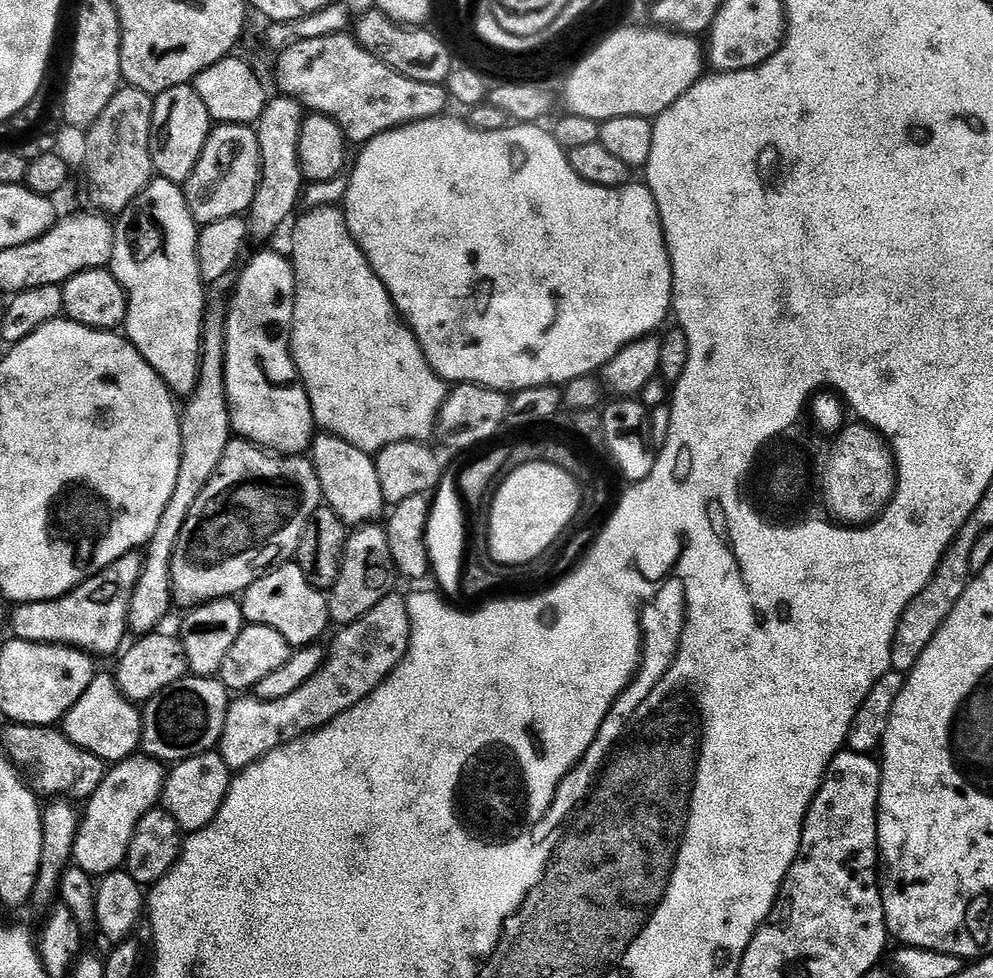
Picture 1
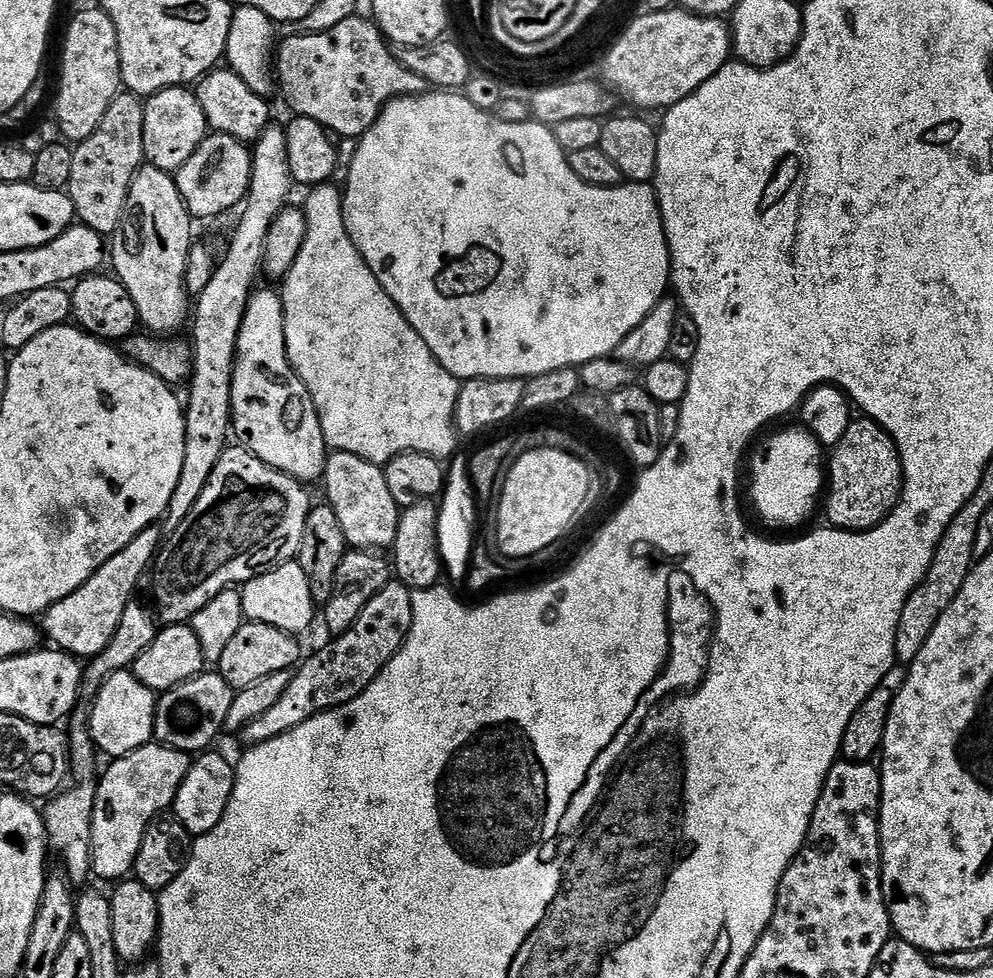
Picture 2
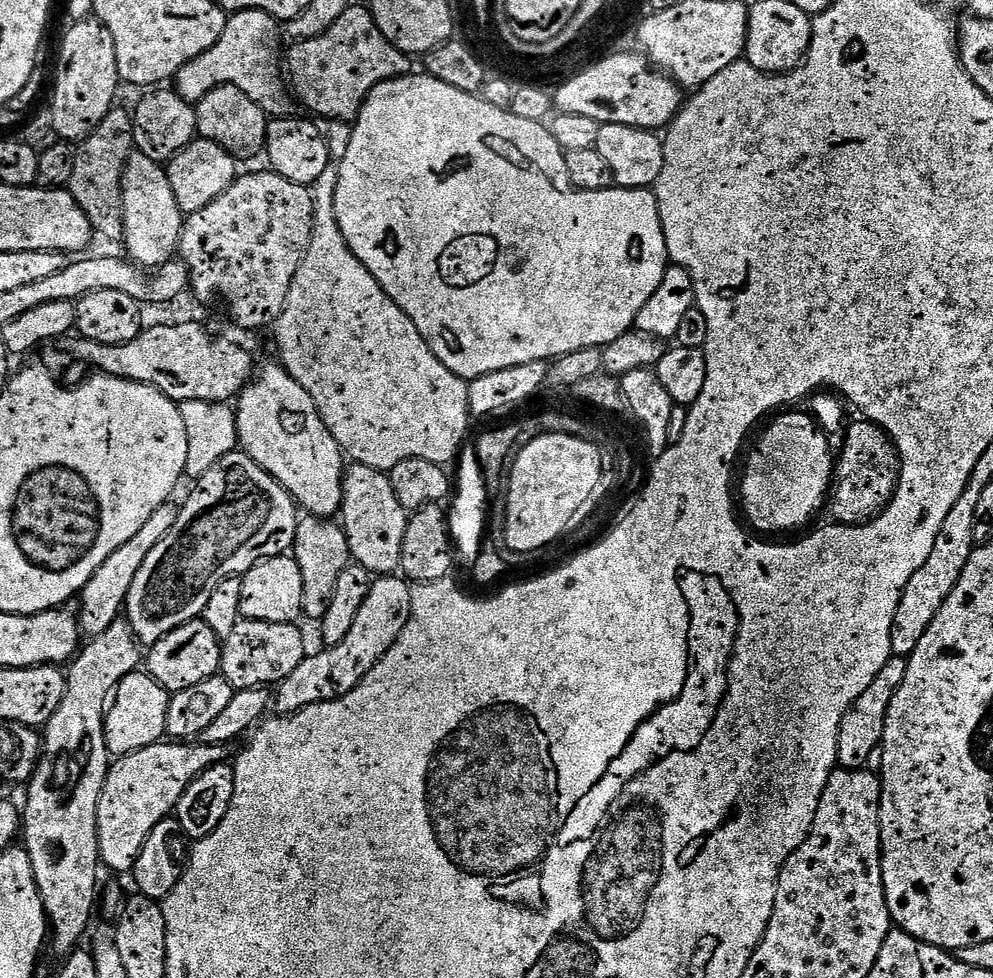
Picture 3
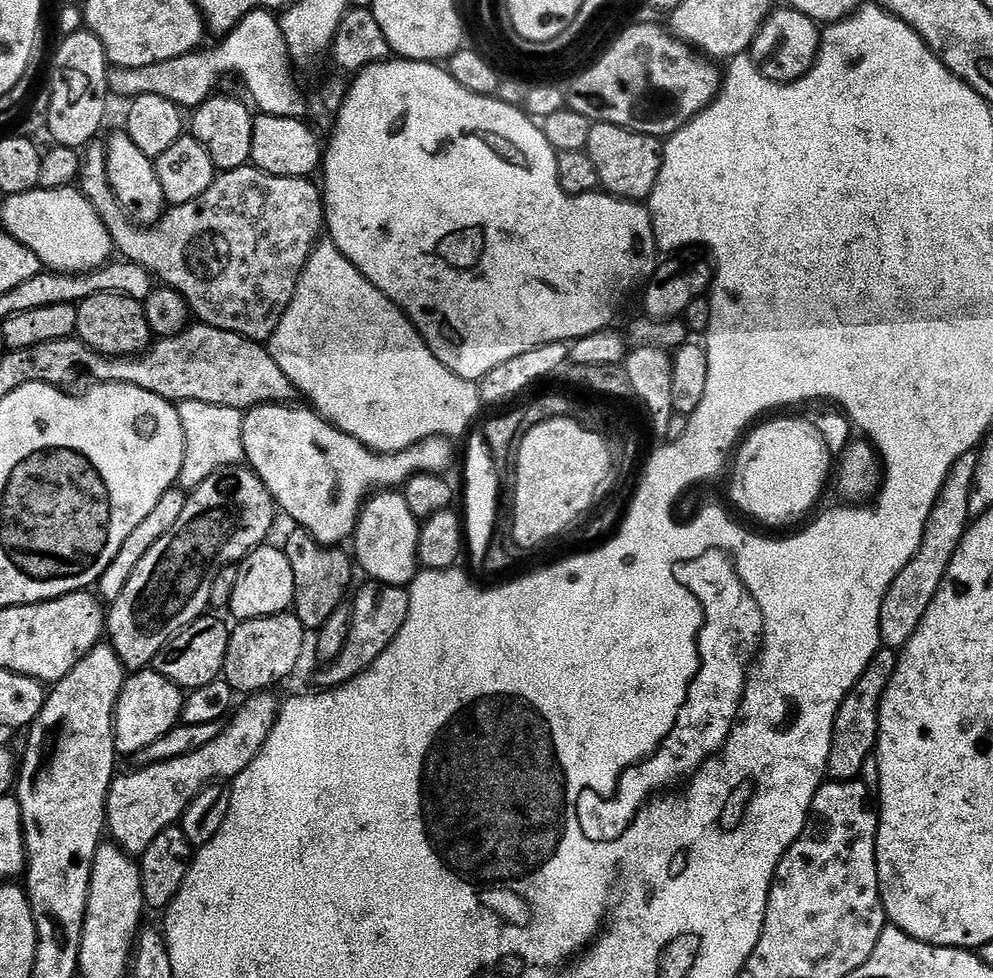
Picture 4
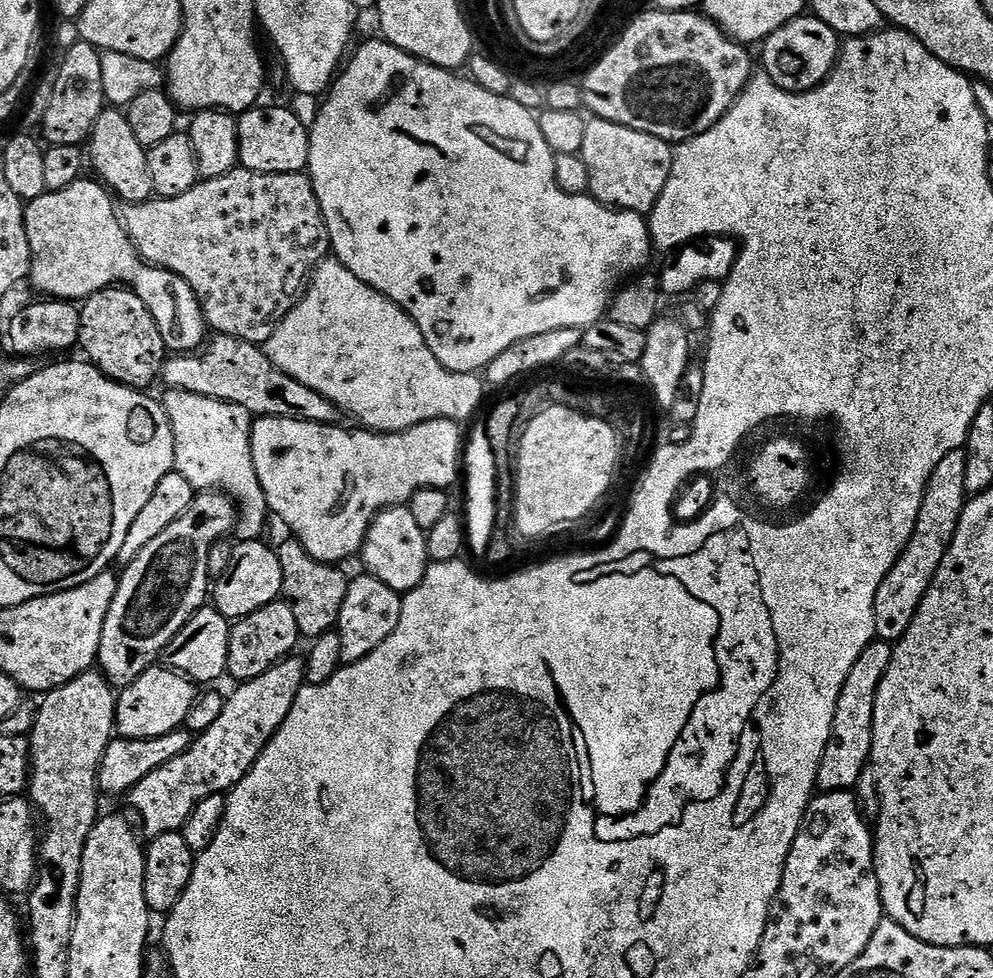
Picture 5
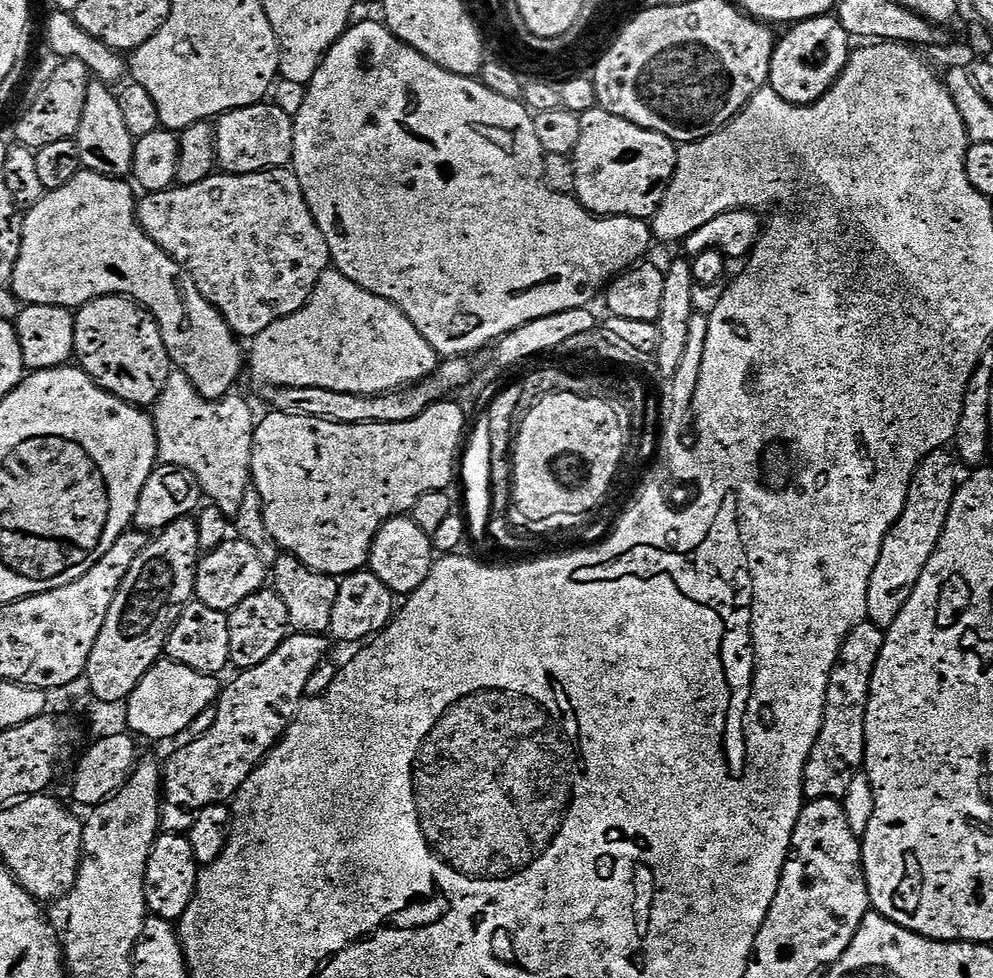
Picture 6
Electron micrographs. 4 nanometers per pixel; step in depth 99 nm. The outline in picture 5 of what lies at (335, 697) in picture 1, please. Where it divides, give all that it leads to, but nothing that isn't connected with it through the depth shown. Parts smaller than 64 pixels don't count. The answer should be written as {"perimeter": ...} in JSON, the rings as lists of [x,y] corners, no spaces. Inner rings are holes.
{"perimeter":[[[361,574],[352,576],[346,590],[346,602],[342,602],[338,633],[341,638],[341,658],[344,664],[353,664],[366,654],[378,650],[390,634],[394,634],[394,626],[398,626],[398,618],[402,618],[401,593],[390,590],[386,582],[378,578]]]}

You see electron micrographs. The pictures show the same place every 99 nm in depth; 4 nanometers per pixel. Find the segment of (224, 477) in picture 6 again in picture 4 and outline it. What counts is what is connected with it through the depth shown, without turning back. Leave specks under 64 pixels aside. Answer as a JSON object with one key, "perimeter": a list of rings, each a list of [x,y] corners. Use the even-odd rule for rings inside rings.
{"perimeter":[[[193,400],[181,401],[177,408],[184,438],[183,464],[178,484],[181,489],[191,492],[210,474],[222,467],[235,467],[245,459],[244,414],[241,409],[214,406]]]}

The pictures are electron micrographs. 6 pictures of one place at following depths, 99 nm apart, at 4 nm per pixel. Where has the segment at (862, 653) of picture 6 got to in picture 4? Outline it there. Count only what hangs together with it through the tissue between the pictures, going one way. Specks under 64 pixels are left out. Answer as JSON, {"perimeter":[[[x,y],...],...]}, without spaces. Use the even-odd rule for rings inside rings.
{"perimeter":[[[881,647],[880,651],[874,654],[870,666],[866,666],[862,678],[858,678],[858,682],[842,702],[832,731],[827,770],[831,779],[854,780],[861,775],[860,771],[867,764],[869,767],[870,757],[876,750],[876,735],[880,733],[880,703],[890,678],[894,678],[897,659],[897,649]]]}

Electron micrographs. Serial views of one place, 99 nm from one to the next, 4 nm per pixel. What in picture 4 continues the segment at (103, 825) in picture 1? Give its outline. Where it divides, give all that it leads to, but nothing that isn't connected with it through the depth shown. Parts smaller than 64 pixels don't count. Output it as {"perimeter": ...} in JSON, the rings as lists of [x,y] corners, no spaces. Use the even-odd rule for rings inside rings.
{"perimeter":[[[271,691],[249,695],[245,699],[248,701],[241,708],[239,705],[235,709],[234,715],[224,724],[222,734],[218,734],[218,738],[214,738],[214,742],[206,742],[206,746],[202,746],[182,758],[174,758],[161,764],[145,764],[137,767],[135,769],[137,772],[128,772],[125,776],[120,774],[113,779],[108,791],[106,828],[111,839],[123,852],[127,852],[133,858],[143,856],[146,846],[150,846],[150,842],[154,842],[154,838],[158,838],[158,834],[162,834],[162,830],[173,827],[183,817],[190,802],[203,788],[215,784],[219,780],[224,782],[235,780],[238,774],[242,774],[242,770],[246,770],[246,766],[250,766],[250,762],[254,762],[254,758],[262,750],[266,738],[276,724],[276,717],[280,715],[280,704],[272,695]]]}

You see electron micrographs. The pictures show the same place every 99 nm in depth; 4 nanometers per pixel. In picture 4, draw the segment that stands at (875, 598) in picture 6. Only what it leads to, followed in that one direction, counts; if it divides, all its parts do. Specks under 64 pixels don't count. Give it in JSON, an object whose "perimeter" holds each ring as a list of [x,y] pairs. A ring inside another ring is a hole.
{"perimeter":[[[968,452],[962,458],[958,458],[954,470],[950,470],[942,486],[942,494],[938,494],[934,510],[930,510],[930,518],[922,534],[922,546],[914,554],[914,558],[910,558],[902,574],[894,578],[890,590],[886,590],[880,615],[880,639],[885,648],[903,648],[905,642],[914,634],[914,630],[918,630],[926,610],[930,610],[930,602],[934,602],[934,594],[938,594],[942,578],[946,578],[946,570],[962,542],[964,533],[968,531],[970,486],[974,482],[977,457],[976,452]]]}

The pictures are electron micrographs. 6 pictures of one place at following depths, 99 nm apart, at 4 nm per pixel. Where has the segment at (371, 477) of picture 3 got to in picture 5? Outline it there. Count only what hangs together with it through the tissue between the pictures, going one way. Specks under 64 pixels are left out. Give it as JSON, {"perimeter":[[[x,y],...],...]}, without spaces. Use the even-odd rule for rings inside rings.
{"perimeter":[[[407,506],[386,508],[372,519],[364,539],[363,556],[364,564],[368,567],[365,568],[367,575],[386,582],[390,590],[407,594],[418,587],[428,569],[428,538],[422,526],[414,522],[414,514],[410,514]]]}

